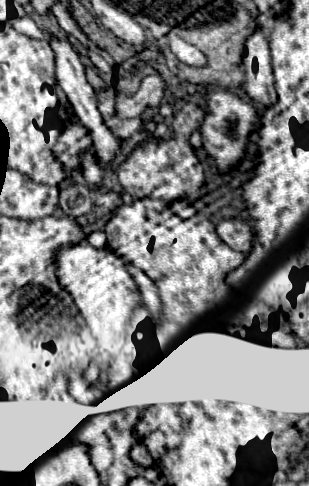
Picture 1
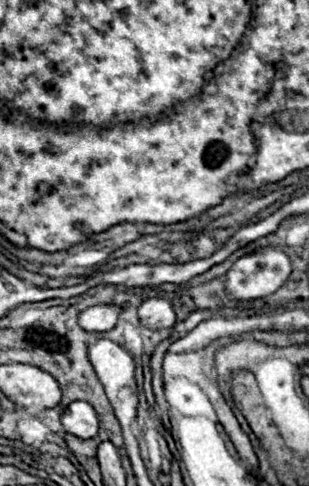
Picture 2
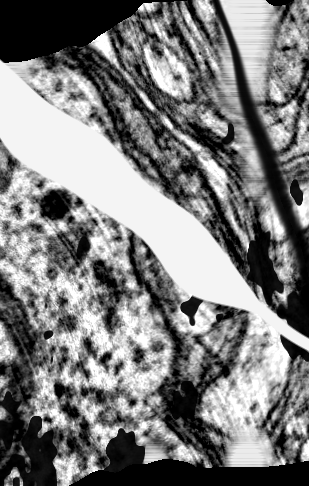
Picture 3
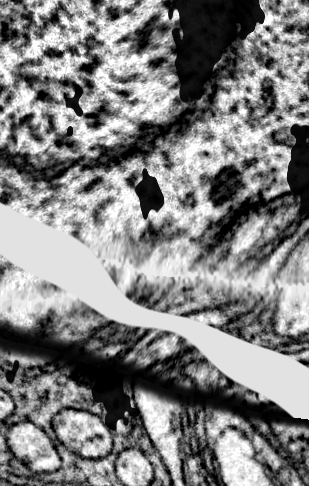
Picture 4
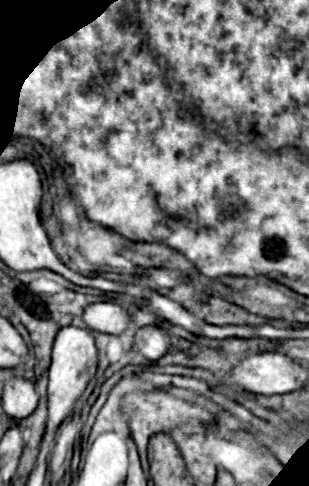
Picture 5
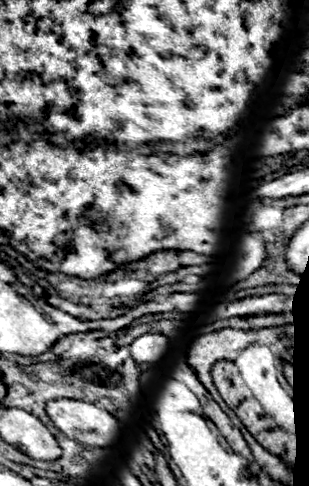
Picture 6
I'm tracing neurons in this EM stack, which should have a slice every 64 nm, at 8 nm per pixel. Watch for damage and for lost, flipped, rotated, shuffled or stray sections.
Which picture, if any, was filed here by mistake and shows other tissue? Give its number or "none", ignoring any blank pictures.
1

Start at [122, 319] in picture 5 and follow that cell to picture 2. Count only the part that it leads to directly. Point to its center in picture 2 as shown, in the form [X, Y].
[96, 320]

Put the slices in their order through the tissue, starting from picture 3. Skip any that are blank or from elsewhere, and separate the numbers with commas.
3, 5, 4, 6, 2

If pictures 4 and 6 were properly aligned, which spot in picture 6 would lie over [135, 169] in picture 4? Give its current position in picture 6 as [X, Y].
[166, 160]

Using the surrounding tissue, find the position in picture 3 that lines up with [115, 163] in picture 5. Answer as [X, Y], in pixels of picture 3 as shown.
[119, 367]

